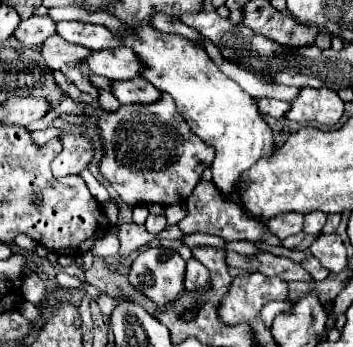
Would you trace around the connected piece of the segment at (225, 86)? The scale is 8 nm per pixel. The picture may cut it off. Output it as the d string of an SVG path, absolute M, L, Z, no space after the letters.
M141 27L135 37L119 35L119 39L143 59L143 77L159 91L167 91L191 131L215 149L215 161L211 163L213 183L225 199L241 205L235 195L241 185L241 173L251 169L257 159L271 157L275 151L273 131L263 121L257 101L235 81L225 77L203 49L187 43L187 39L179 35L165 35L153 27Z

